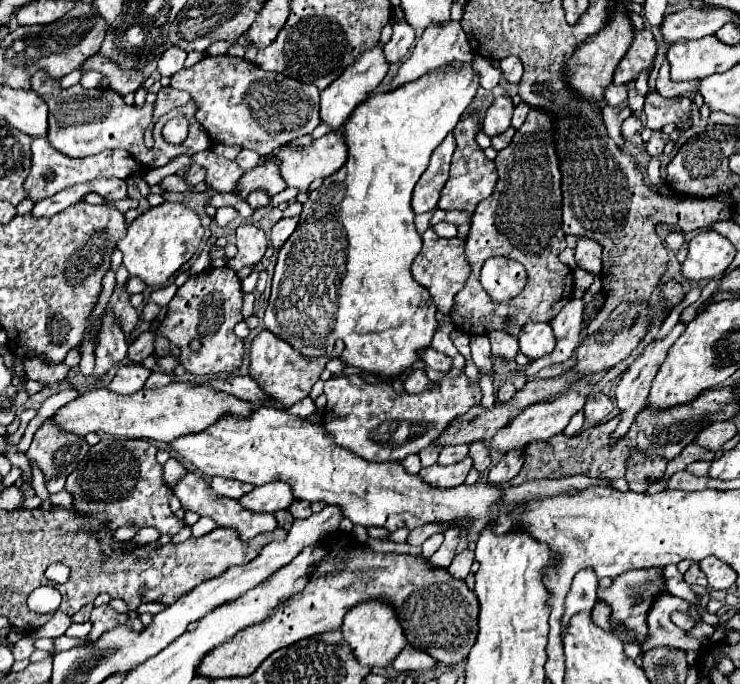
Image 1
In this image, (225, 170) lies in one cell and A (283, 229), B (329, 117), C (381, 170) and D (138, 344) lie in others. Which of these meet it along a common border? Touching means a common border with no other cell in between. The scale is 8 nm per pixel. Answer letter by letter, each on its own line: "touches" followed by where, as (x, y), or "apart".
A: apart
B: apart
C: apart
D: apart

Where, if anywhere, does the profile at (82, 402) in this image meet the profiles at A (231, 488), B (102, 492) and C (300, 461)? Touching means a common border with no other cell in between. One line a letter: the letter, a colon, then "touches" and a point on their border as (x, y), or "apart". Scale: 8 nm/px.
A: apart
B: touches (130, 438)
C: touches (210, 424)

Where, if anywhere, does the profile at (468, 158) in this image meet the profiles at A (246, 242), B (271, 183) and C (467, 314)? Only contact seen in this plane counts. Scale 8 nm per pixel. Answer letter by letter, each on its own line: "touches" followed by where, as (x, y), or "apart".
A: apart
B: apart
C: touches (493, 187)

